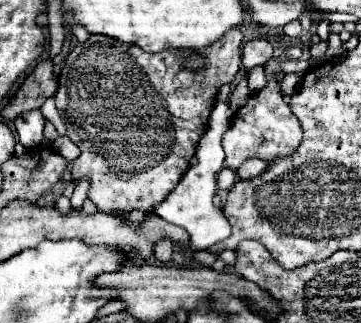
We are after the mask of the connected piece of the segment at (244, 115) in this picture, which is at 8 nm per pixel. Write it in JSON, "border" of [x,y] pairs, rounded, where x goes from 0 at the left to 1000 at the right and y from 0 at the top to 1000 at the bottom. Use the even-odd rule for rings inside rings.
{"border":[[[748,180],[731,198],[731,223],[737,223],[737,266],[720,285],[704,285],[681,328],[670,328],[637,396],[626,402],[620,427],[615,427],[615,452],[626,471],[626,514],[654,526],[665,520],[681,495],[693,489],[720,489],[720,495],[765,495],[765,489],[787,489],[814,477],[814,464],[825,464],[831,440],[837,440],[837,390],[831,372],[814,359],[814,347],[803,341],[803,328],[792,322],[776,266],[770,266],[770,235],[765,229],[842,229],[859,211],[853,186],[765,186]]]}

